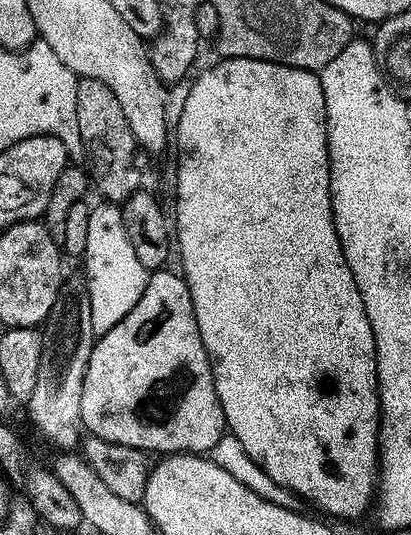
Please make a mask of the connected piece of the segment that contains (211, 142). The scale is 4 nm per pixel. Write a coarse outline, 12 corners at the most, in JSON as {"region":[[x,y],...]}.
{"region":[[312,71],[193,83],[176,236],[228,434],[357,519],[377,346]]}

